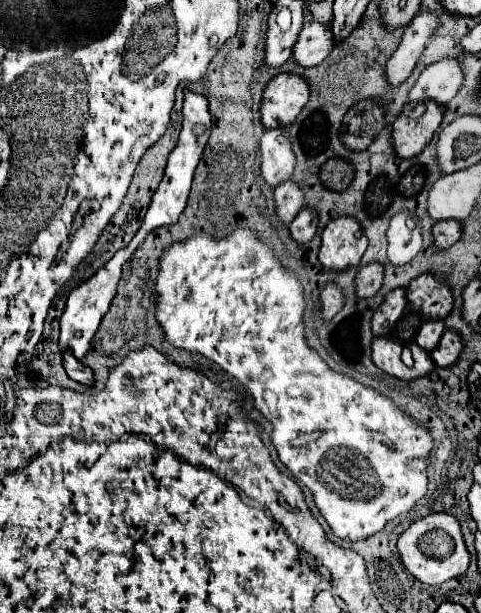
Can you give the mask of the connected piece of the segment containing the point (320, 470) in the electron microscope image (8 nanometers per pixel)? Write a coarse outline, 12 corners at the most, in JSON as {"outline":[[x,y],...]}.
{"outline":[[253,230],[173,244],[157,322],[273,424],[337,538],[427,492],[431,434],[331,372]]}

